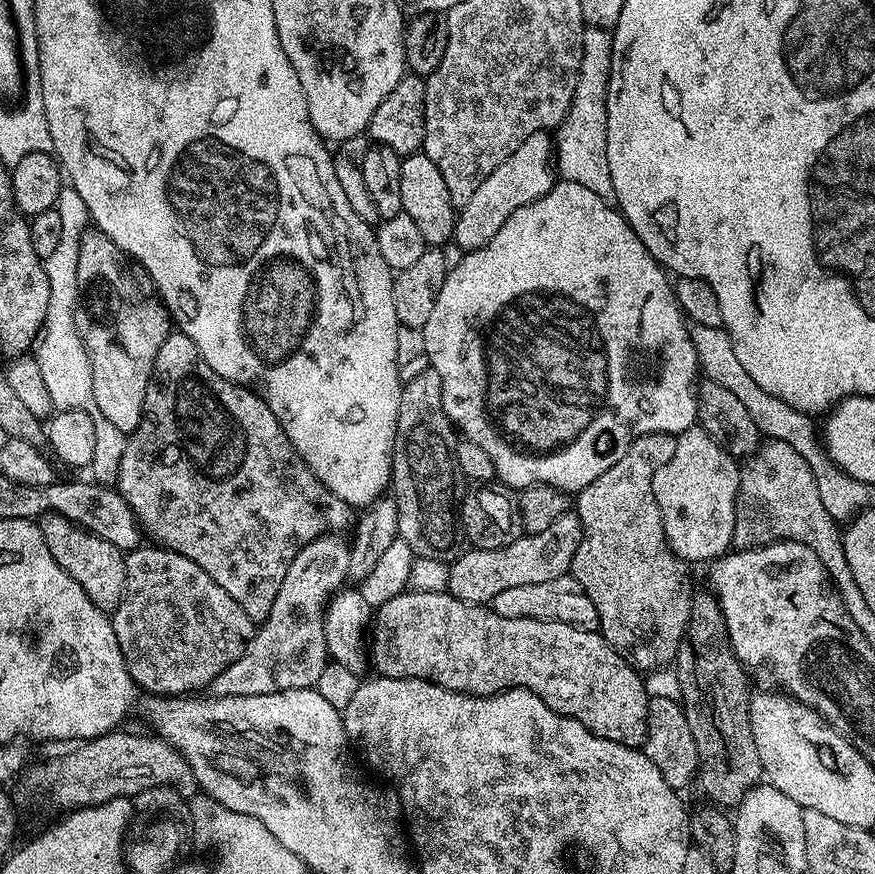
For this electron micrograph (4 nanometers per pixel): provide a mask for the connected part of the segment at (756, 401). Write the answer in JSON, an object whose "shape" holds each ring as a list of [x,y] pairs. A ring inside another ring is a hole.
{"shape":[[[692,324],[690,335],[696,351],[699,371],[718,386],[730,390],[730,394],[734,394],[734,398],[738,398],[738,402],[742,402],[742,406],[746,406],[750,418],[754,418],[758,430],[768,440],[781,440],[791,447],[794,444],[804,444],[804,440],[816,438],[812,424],[808,421],[811,419],[805,413],[794,410],[786,402],[782,402],[782,398],[774,398],[774,394],[762,390],[762,386],[758,386],[758,382],[754,382],[754,378],[750,378],[750,374],[746,374],[746,370],[742,370],[742,362],[738,362],[738,358],[734,354],[732,339],[723,327],[711,328],[701,324]]]}

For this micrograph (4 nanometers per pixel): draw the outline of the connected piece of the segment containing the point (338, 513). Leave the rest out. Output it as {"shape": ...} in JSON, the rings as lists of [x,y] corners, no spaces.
{"shape":[[[179,330],[169,331],[168,337],[158,350],[156,360],[152,363],[152,379],[149,380],[144,395],[144,412],[140,424],[125,439],[114,487],[122,494],[122,498],[126,498],[141,529],[147,535],[149,532],[156,539],[153,541],[157,545],[170,548],[173,552],[181,552],[183,556],[202,566],[202,570],[206,570],[206,574],[210,574],[210,578],[214,578],[214,582],[218,582],[218,586],[222,586],[222,590],[226,590],[226,594],[230,594],[230,598],[234,598],[234,602],[238,602],[238,606],[242,606],[242,610],[246,610],[246,614],[254,622],[262,622],[270,614],[270,606],[274,606],[274,598],[298,550],[302,550],[302,546],[306,546],[314,538],[325,535],[329,530],[340,530],[344,524],[344,511],[346,511],[344,500],[335,496],[309,470],[308,463],[288,441],[288,436],[280,425],[280,419],[273,414],[270,406],[266,406],[264,399],[256,395],[251,387],[235,384],[233,380],[222,378],[217,372],[210,370],[208,363],[200,357],[200,352],[194,346],[192,339]]]}

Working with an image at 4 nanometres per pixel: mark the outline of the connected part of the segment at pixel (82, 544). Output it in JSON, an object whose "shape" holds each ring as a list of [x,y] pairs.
{"shape":[[[47,512],[45,516],[39,517],[38,527],[54,562],[58,562],[58,566],[66,570],[66,574],[74,578],[82,590],[86,590],[90,602],[94,602],[94,606],[103,612],[115,612],[126,582],[125,553],[110,546],[106,538],[98,538],[93,532],[84,531],[80,525],[57,512]]]}

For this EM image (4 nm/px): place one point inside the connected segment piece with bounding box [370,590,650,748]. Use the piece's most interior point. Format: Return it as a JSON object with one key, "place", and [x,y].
{"place":[465,647]}

